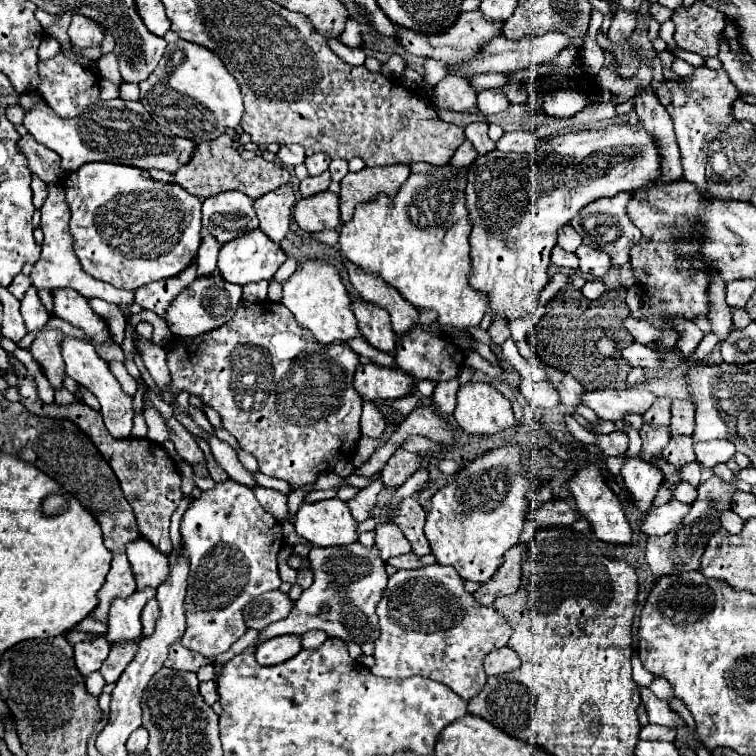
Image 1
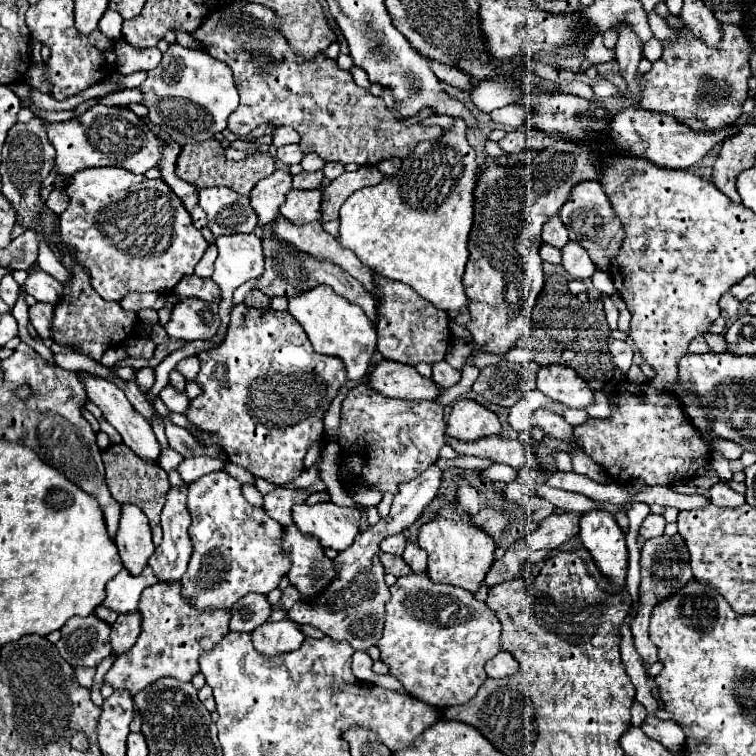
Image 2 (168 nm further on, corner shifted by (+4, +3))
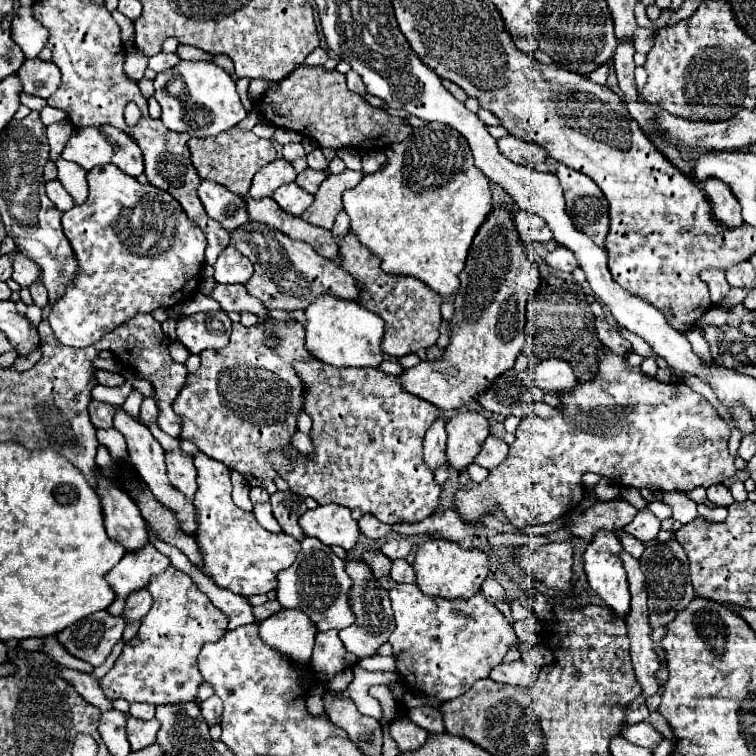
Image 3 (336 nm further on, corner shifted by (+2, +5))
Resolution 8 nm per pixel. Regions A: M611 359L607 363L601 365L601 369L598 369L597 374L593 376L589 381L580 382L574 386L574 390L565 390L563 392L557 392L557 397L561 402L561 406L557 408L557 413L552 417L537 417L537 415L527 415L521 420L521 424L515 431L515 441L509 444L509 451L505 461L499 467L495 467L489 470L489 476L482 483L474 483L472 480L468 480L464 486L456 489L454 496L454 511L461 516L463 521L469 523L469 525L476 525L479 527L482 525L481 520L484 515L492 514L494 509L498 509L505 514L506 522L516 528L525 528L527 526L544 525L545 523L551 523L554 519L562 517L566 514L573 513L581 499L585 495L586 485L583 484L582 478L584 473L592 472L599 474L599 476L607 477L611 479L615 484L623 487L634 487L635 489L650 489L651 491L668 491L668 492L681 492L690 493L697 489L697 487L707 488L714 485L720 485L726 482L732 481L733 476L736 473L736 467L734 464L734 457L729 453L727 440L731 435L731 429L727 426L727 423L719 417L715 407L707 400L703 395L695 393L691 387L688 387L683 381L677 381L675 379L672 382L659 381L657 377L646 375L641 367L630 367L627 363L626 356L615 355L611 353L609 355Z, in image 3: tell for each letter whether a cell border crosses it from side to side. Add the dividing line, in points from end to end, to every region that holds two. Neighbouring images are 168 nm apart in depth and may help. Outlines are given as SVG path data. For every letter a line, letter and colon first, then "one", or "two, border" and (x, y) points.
A: one

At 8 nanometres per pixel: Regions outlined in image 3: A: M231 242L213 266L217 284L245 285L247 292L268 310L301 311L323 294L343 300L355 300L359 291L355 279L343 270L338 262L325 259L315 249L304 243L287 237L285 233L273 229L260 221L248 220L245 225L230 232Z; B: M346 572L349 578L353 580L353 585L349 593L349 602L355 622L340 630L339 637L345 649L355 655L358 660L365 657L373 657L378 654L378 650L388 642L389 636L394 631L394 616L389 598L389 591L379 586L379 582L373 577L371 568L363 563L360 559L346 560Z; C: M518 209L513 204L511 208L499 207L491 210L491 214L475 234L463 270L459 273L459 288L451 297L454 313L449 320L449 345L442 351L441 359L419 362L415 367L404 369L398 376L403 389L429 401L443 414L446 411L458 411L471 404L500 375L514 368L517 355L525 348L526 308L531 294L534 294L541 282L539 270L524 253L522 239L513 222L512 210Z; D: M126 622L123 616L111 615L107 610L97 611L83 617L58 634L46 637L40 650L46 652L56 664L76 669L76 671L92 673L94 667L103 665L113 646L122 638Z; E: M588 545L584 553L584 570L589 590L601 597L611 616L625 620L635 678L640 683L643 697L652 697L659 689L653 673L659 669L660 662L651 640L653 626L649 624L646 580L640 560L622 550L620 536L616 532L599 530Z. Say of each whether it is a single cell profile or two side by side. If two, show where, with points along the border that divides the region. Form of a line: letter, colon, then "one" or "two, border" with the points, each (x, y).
A: two, border (232, 243), (250, 260), (253, 269), (245, 285)
B: one
C: one
D: two, border (56, 635), (56, 638), (67, 650), (93, 667)
E: two, border (621, 549), (618, 554), (626, 575), (630, 596), (630, 608), (627, 611), (625, 620)

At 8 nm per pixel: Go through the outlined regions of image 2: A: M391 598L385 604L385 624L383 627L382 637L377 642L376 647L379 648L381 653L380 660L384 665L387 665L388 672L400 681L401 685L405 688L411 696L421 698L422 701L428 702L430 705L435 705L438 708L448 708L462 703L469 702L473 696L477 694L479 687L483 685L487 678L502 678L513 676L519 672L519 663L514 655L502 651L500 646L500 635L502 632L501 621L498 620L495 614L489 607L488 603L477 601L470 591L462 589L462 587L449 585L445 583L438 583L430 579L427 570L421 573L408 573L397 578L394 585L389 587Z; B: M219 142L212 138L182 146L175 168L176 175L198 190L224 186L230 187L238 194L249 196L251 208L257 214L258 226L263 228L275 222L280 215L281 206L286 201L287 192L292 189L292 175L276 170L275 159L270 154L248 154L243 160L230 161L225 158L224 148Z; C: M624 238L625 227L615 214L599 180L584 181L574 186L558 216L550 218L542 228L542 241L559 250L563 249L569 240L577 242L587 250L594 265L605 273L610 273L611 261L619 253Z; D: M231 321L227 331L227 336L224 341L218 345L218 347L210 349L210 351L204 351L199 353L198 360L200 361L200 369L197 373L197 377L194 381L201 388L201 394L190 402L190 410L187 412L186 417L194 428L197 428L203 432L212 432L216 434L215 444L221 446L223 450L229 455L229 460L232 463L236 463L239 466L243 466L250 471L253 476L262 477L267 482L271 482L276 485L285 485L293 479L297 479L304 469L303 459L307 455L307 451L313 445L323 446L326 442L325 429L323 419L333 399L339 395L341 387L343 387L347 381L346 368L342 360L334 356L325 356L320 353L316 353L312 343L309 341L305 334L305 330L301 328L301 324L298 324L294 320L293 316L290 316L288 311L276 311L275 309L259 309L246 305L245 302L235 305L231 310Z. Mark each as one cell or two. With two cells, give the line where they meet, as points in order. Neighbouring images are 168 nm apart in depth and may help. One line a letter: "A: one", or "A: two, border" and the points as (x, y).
A: two, border (501, 650), (483, 666), (487, 677)
B: two, border (276, 170), (261, 178), (247, 195)
C: two, border (557, 216), (568, 231), (570, 239)
D: one

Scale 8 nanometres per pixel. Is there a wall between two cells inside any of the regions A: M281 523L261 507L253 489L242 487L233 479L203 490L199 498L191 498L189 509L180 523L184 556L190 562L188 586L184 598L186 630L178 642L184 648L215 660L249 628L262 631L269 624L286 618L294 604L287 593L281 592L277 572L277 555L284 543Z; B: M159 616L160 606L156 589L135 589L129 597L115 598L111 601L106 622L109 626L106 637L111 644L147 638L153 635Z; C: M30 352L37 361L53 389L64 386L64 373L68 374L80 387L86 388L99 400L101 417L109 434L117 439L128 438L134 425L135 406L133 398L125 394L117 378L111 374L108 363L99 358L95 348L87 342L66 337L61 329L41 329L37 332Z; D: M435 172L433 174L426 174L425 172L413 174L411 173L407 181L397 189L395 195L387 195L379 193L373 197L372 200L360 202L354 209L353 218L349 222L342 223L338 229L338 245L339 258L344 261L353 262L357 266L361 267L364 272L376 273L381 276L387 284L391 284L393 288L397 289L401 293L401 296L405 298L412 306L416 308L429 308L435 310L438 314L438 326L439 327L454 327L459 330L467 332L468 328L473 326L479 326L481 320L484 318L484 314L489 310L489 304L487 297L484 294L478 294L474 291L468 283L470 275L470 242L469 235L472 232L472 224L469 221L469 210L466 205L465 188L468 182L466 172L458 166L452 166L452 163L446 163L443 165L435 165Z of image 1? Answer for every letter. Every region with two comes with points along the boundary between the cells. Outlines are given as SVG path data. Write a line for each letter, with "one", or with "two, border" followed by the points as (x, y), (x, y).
A: two, border (277, 589), (263, 591), (253, 597), (242, 608), (243, 623), (247, 628)
B: two, border (155, 597), (151, 597), (140, 611), (139, 619), (142, 637)
C: two, border (65, 336), (61, 343), (61, 358), (65, 372)
D: one

